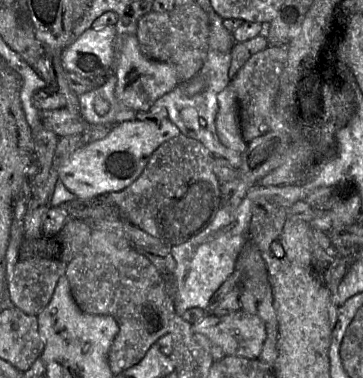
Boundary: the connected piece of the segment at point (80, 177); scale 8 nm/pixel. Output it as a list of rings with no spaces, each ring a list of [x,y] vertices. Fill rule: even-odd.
[[[138,118],[115,124],[103,138],[87,142],[75,150],[59,167],[58,179],[80,199],[121,191],[141,176],[152,154],[163,143],[180,134],[169,118],[158,124]]]

